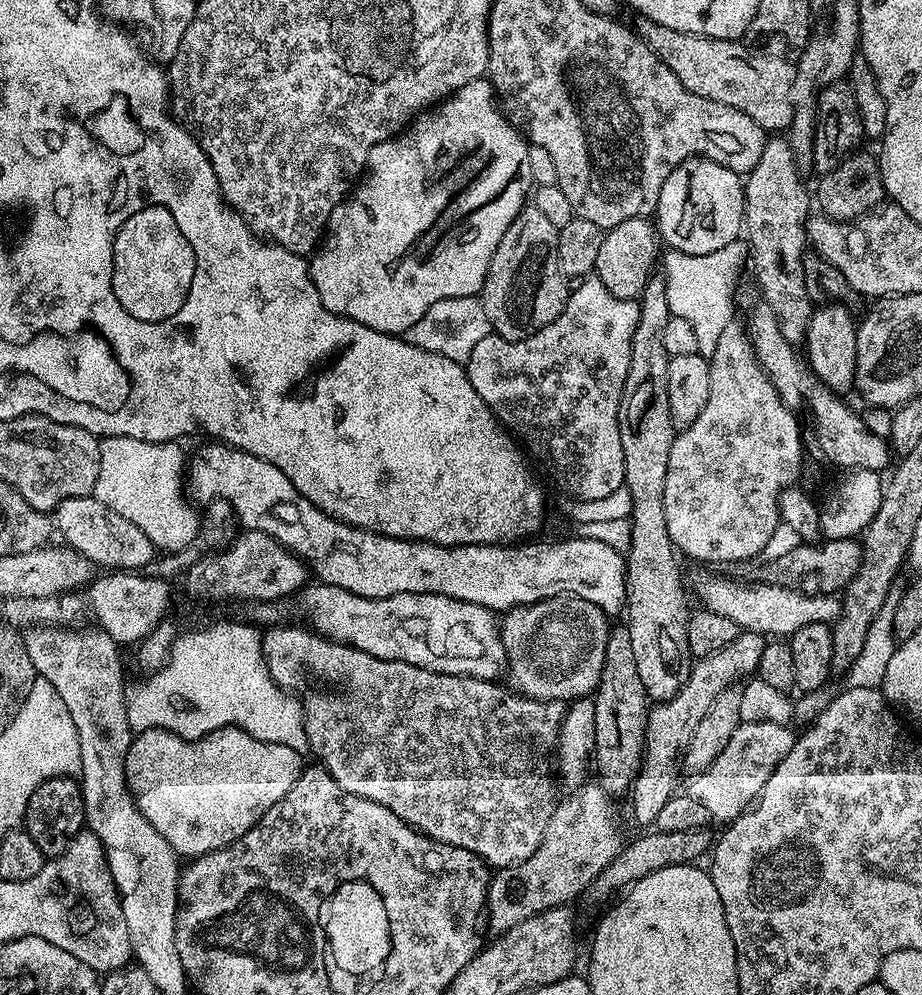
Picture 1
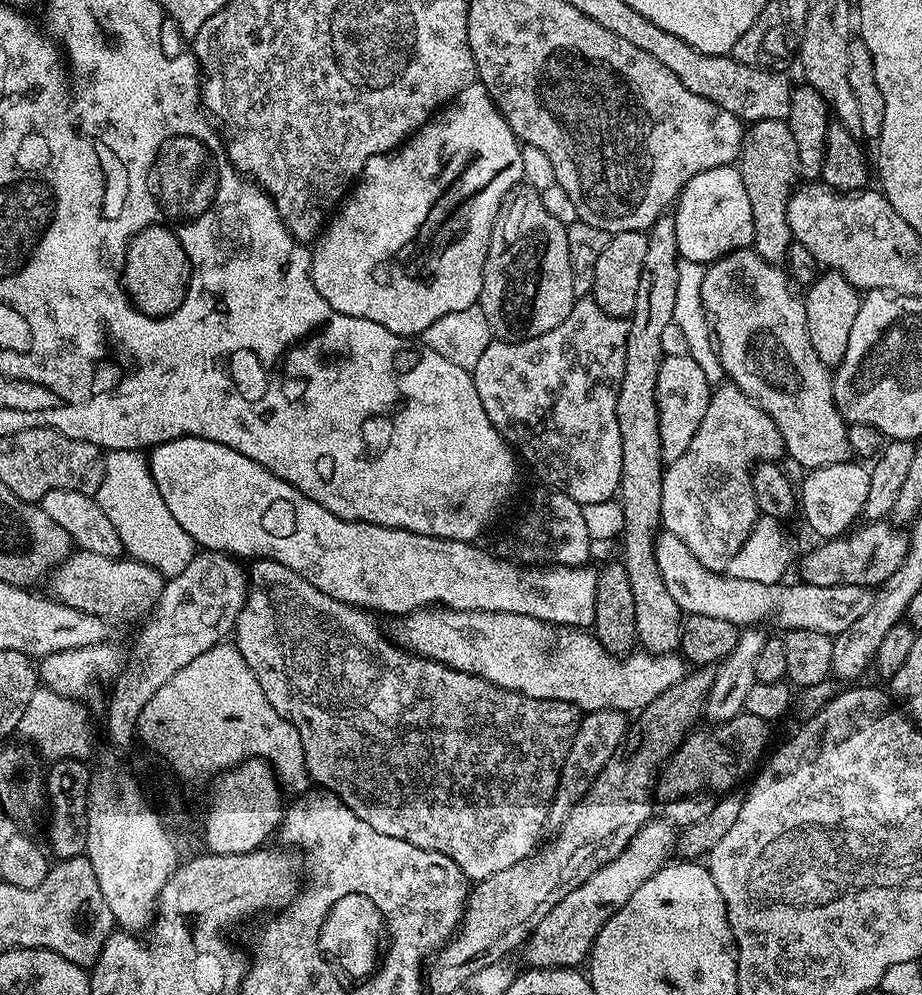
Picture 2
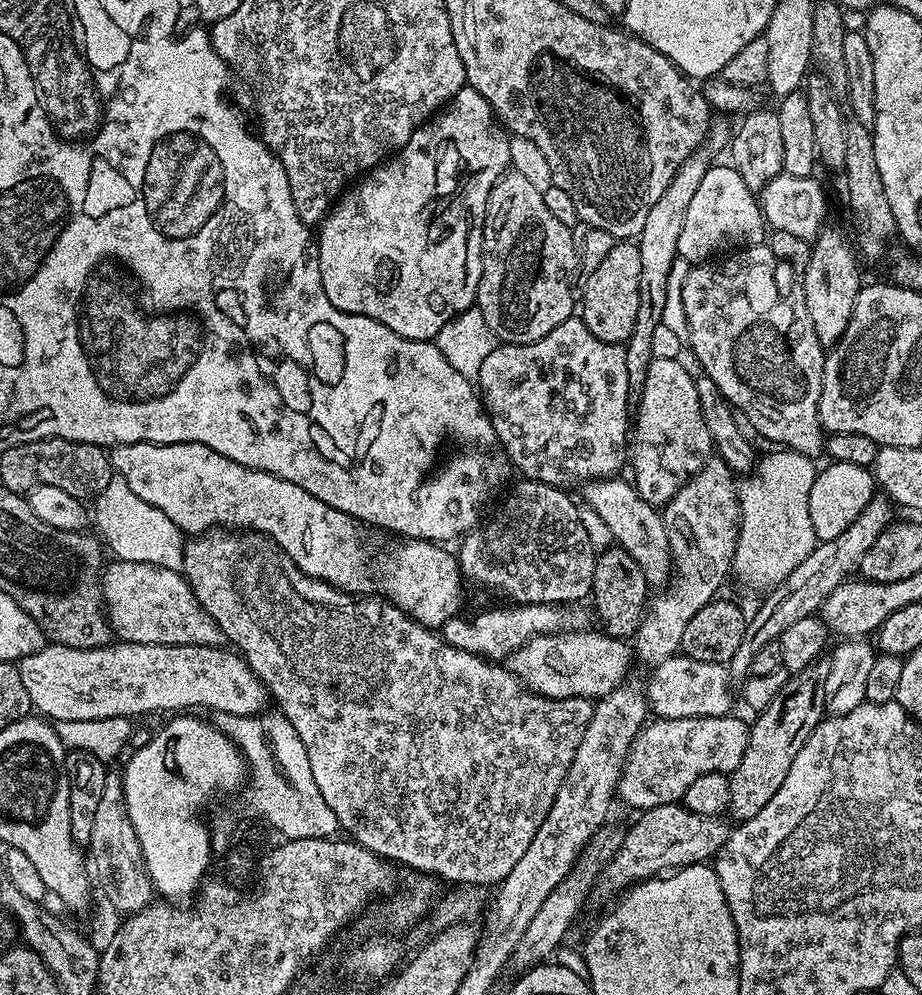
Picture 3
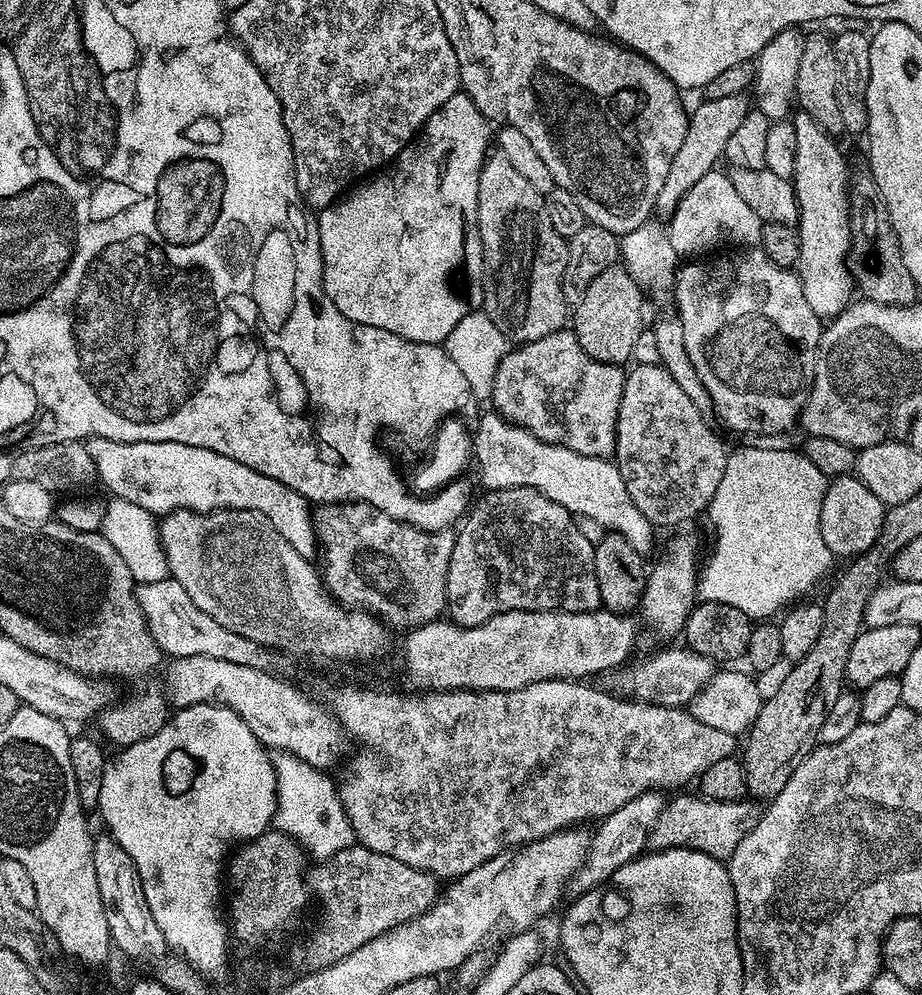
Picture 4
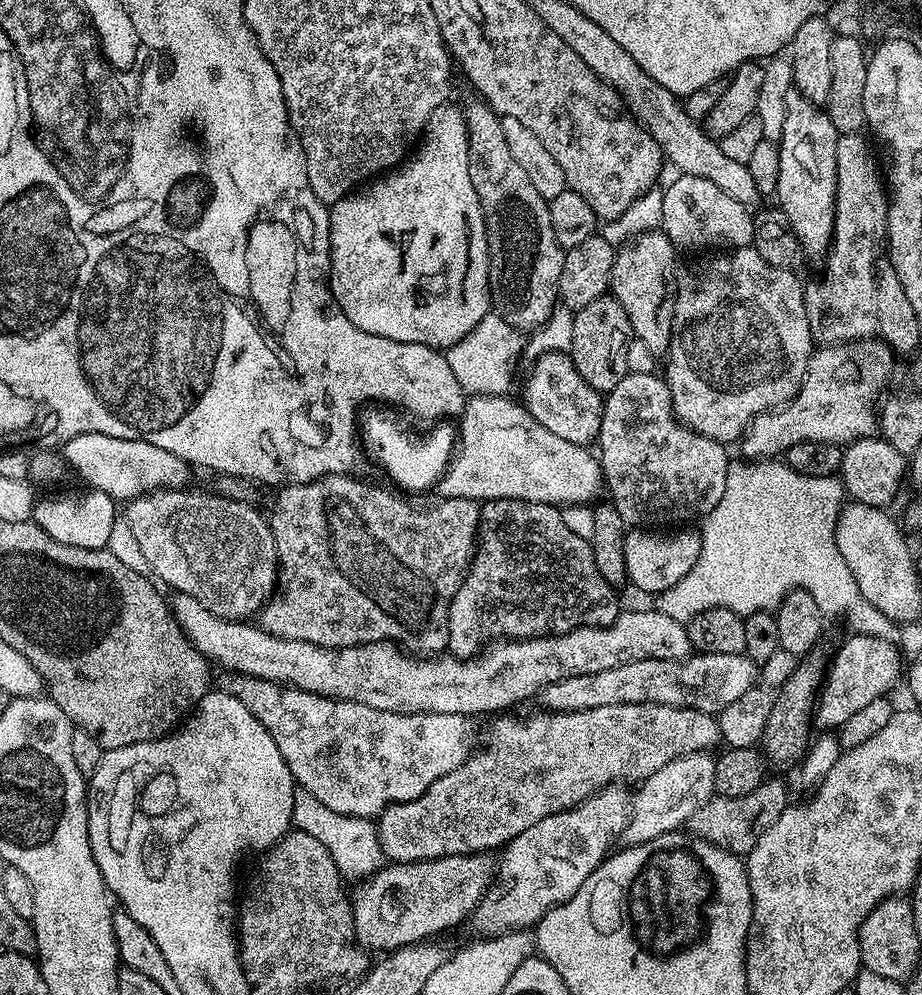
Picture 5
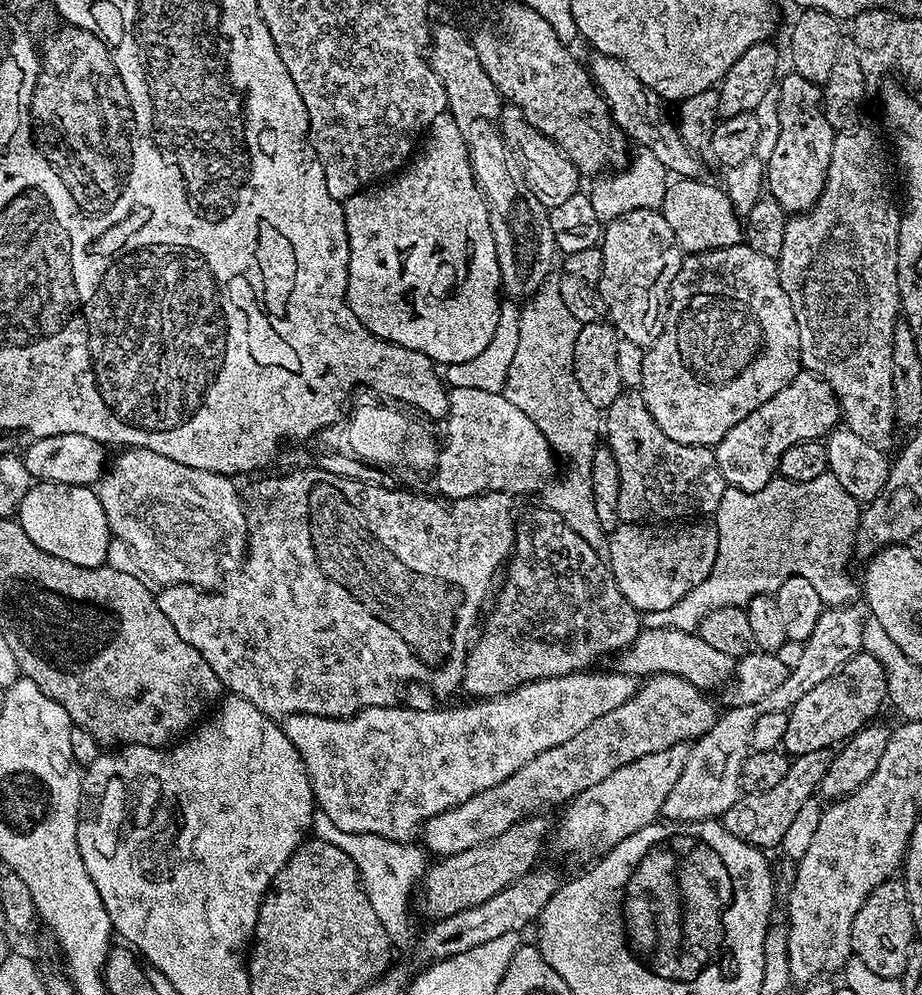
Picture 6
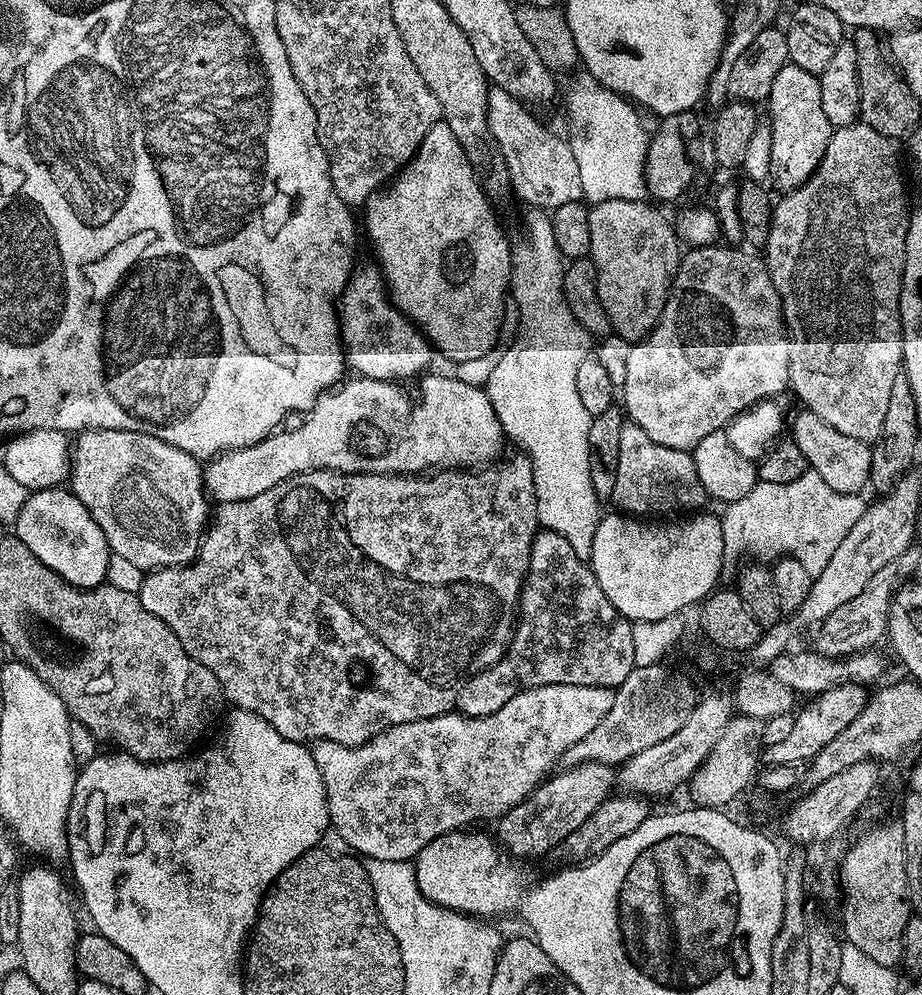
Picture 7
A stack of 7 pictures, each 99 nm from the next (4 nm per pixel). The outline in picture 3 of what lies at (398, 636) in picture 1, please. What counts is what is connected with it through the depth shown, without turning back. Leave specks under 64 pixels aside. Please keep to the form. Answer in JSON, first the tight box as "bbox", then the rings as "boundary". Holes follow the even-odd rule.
{"bbox":[506,630,733,720],"boundary":[[[569,630],[566,632],[548,632],[544,636],[531,636],[525,644],[507,657],[506,667],[525,688],[531,688],[539,696],[549,696],[555,700],[562,698],[582,698],[593,702],[602,696],[608,696],[625,683],[628,667],[634,661],[634,648],[631,643],[616,640],[601,631]],[[683,654],[670,656],[655,665],[646,683],[649,709],[665,720],[727,716],[733,711],[730,673],[723,664],[698,662]]]}

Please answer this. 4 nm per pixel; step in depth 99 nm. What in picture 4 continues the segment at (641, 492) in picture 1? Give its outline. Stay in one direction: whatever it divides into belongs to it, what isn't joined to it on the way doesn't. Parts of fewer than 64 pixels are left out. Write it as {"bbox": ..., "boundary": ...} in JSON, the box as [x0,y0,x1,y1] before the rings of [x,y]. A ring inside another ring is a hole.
{"bbox":[654,92,750,218],"boundary":[[[742,92],[729,94],[727,98],[701,99],[699,103],[696,109],[691,109],[686,138],[682,138],[682,147],[678,149],[678,154],[674,154],[674,162],[670,162],[666,182],[662,182],[662,190],[658,190],[654,209],[657,217],[671,218],[674,210],[678,210],[678,202],[686,198],[690,186],[694,186],[694,182],[701,178],[706,178],[706,174],[719,165],[716,163],[724,160],[726,142],[734,135],[734,130],[746,119],[750,110],[749,97]]]}

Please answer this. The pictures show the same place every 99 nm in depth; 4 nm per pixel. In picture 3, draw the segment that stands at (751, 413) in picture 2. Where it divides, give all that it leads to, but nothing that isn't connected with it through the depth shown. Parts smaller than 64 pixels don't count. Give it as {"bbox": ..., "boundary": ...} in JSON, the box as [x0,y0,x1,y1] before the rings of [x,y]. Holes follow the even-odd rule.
{"bbox":[634,458,740,662],"boundary":[[[713,458],[707,460],[702,466],[702,470],[698,470],[698,474],[693,476],[688,483],[682,485],[678,490],[678,494],[674,494],[674,498],[669,504],[664,505],[662,509],[662,515],[664,517],[664,525],[668,531],[668,538],[670,540],[670,550],[672,551],[672,563],[678,569],[678,576],[680,572],[681,580],[680,585],[677,588],[668,586],[663,589],[664,597],[661,600],[653,599],[650,604],[650,614],[645,615],[644,621],[640,624],[640,629],[636,631],[634,637],[634,652],[637,657],[640,656],[644,660],[652,660],[651,662],[659,662],[665,660],[670,656],[677,655],[680,652],[680,643],[682,642],[682,634],[686,630],[686,622],[690,622],[690,618],[694,618],[694,614],[698,614],[698,610],[702,610],[702,606],[706,606],[711,600],[717,599],[720,587],[724,584],[724,579],[730,576],[732,572],[732,559],[736,553],[736,543],[738,542],[738,534],[740,533],[740,498],[738,495],[738,484],[734,479],[734,473],[732,469],[726,466],[726,462],[719,458]]]}

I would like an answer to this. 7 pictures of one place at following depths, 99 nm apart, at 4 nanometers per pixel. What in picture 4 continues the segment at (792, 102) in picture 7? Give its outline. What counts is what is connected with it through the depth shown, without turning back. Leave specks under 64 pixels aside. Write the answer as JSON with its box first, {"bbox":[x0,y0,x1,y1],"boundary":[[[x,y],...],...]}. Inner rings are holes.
{"bbox":[790,111,854,322],"boundary":[[[797,111],[790,123],[794,126],[795,148],[791,182],[800,211],[800,249],[794,271],[802,282],[802,294],[806,294],[810,310],[822,322],[831,322],[854,300],[854,281],[848,270],[848,253],[852,250],[850,171],[836,145],[839,143],[810,114]]]}

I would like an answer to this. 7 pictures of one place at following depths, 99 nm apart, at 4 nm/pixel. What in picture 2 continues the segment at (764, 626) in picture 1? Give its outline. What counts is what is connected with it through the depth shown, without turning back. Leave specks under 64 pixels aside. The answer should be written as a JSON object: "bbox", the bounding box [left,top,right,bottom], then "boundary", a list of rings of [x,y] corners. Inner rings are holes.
{"bbox":[656,530,874,637],"boundary":[[[667,530],[661,531],[656,536],[656,561],[658,562],[658,574],[662,574],[662,582],[666,584],[666,591],[670,594],[670,598],[674,598],[674,602],[678,602],[681,613],[688,616],[705,616],[706,618],[723,618],[726,622],[737,626],[764,626],[767,620],[773,620],[780,627],[780,630],[818,630],[818,634],[826,634],[827,636],[836,637],[842,634],[842,630],[847,630],[853,622],[858,622],[858,618],[862,618],[862,614],[866,614],[870,610],[874,599],[873,589],[863,588],[862,586],[814,586],[813,584],[805,584],[803,582],[795,582],[796,584],[788,584],[789,582],[781,582],[779,584],[767,584],[766,582],[742,582],[740,578],[730,578],[724,572],[711,572],[706,566],[702,566],[698,562],[698,558],[694,558],[694,554],[690,554],[686,542],[682,542],[682,538],[678,538],[678,534]]]}

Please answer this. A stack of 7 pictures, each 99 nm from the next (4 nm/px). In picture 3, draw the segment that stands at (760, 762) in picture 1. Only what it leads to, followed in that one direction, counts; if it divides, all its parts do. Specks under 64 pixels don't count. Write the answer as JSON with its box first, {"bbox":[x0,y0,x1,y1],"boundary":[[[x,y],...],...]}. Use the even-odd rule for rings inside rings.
{"bbox":[618,714,748,810],"boundary":[[[736,714],[727,716],[711,716],[710,718],[678,718],[677,720],[653,719],[645,723],[640,733],[634,738],[632,748],[628,751],[628,759],[624,762],[624,770],[620,773],[618,785],[619,799],[624,799],[635,810],[666,806],[683,801],[686,790],[694,782],[694,778],[702,778],[702,774],[722,772],[730,774],[742,762],[742,754],[746,754],[748,745],[747,723],[736,717]]]}

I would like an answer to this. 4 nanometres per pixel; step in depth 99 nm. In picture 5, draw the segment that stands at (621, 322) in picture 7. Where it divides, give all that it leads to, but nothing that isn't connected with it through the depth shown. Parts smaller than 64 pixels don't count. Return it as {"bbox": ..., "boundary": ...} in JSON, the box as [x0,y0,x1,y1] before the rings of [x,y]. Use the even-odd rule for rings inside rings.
{"bbox":[611,230,678,358],"boundary":[[[657,230],[632,237],[614,258],[611,295],[625,308],[633,337],[646,342],[647,349],[657,358],[663,357],[672,344],[672,324],[676,320],[676,255],[678,249],[672,239],[664,231]]]}

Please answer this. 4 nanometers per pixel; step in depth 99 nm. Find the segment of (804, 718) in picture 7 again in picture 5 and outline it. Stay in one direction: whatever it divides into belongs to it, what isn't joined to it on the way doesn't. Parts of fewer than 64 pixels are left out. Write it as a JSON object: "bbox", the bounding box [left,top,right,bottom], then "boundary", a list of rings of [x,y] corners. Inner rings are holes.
{"bbox":[814,632,902,730],"boundary":[[[861,632],[849,635],[849,640],[841,646],[827,665],[824,683],[818,693],[818,703],[814,720],[824,730],[838,730],[863,710],[874,698],[882,698],[891,693],[891,688],[902,680],[902,664],[900,668],[900,652],[893,641],[886,638],[874,638]]]}

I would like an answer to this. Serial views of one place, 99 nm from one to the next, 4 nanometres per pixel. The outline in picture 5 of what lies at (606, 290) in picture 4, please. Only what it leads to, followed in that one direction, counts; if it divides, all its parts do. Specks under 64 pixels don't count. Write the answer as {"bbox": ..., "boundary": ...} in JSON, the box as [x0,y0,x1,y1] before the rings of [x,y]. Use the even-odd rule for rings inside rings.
{"bbox":[568,294,634,394],"boundary":[[[610,294],[599,296],[573,315],[574,322],[568,353],[584,381],[601,394],[612,392],[628,374],[628,350],[634,339],[625,308]]]}

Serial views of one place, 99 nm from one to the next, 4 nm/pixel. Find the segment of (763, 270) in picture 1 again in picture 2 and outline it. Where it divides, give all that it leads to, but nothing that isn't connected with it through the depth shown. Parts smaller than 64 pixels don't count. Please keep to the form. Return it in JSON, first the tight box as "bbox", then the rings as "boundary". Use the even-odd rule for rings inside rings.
{"bbox":[738,120,801,265],"boundary":[[[787,120],[751,121],[740,147],[738,167],[746,194],[750,197],[750,214],[754,222],[752,248],[766,262],[779,265],[787,261],[788,248],[794,243],[788,221],[788,200],[801,179],[798,142],[794,142],[794,134],[790,134]]]}

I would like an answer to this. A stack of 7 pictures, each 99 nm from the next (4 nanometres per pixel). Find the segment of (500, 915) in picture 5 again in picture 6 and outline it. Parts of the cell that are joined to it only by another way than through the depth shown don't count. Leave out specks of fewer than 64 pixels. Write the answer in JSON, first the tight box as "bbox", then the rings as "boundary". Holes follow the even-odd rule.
{"bbox":[554,743,689,858],"boundary":[[[687,743],[675,744],[666,750],[658,750],[654,754],[646,754],[646,758],[638,758],[618,770],[614,774],[606,774],[602,782],[594,782],[586,790],[582,790],[563,809],[564,817],[560,820],[560,825],[555,825],[554,840],[556,836],[556,848],[560,852],[589,852],[592,858],[599,858],[608,852],[618,842],[630,838],[638,830],[642,830],[646,825],[653,823],[663,813],[664,803],[674,790],[674,782],[678,782],[678,774],[682,774],[682,766],[686,766],[689,745]]]}

